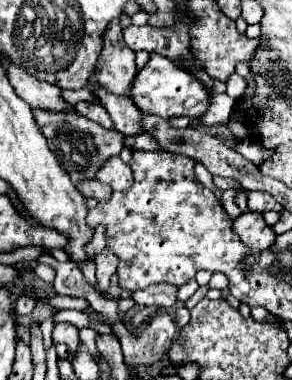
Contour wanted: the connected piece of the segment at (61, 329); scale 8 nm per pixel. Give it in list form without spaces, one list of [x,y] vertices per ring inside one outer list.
[[[56,323],[54,331],[52,331],[52,341],[54,343],[66,343],[70,353],[76,353],[78,347],[78,329],[70,323]]]

